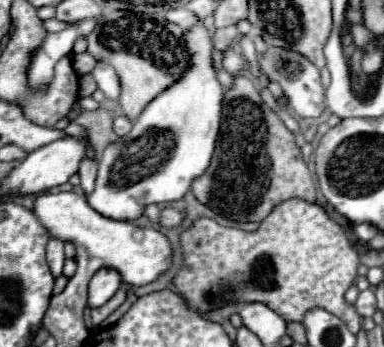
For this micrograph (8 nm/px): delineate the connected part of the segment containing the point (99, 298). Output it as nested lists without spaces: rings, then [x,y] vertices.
[[[99,268],[89,282],[89,308],[105,304],[121,286],[123,278],[113,268]]]

